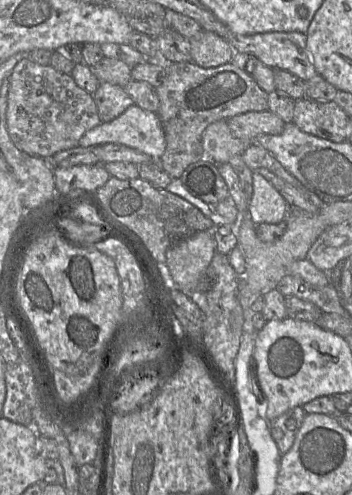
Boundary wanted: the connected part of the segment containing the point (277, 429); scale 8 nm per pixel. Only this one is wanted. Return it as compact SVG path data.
M297 406L270 421L271 435L281 455L286 454L292 448L305 415L304 409Z

